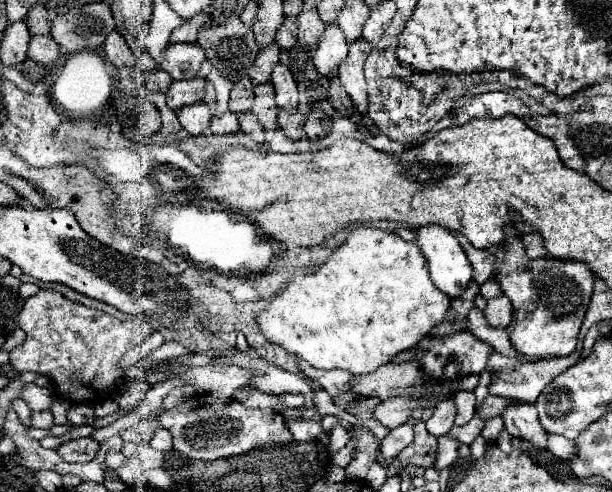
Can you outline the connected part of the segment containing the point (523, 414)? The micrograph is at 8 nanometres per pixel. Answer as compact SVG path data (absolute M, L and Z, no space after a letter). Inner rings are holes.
M515 402L511 404L503 414L507 432L513 438L529 440L535 448L545 450L547 448L547 430L541 426L537 418L537 408L527 402Z

